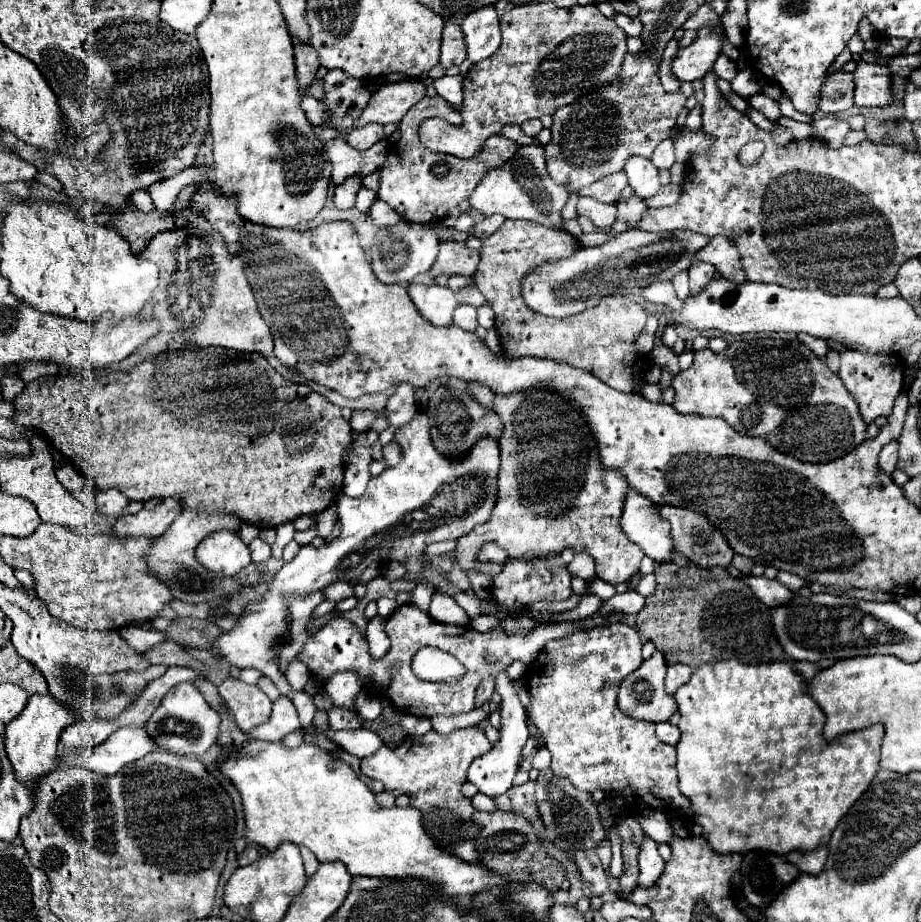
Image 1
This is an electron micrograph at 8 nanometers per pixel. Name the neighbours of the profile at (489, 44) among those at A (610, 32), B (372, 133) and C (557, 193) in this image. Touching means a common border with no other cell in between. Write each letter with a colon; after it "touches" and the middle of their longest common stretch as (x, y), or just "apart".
A: touches (498, 45)
B: apart
C: apart

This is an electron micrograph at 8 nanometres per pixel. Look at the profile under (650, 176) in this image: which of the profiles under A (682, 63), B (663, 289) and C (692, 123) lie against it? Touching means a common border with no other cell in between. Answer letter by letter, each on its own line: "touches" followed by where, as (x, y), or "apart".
A: apart
B: apart
C: apart

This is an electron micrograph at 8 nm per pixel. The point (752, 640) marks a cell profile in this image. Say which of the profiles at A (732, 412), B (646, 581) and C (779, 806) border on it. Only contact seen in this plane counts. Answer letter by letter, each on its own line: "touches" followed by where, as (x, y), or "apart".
A: apart
B: touches (655, 586)
C: touches (743, 662)

